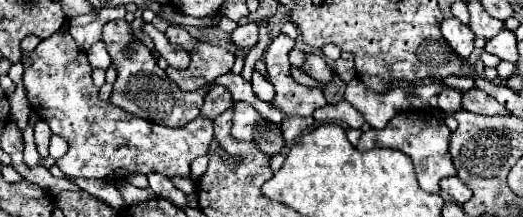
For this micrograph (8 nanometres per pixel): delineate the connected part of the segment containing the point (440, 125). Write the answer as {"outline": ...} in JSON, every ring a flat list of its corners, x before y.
{"outline":[[404,111,396,115,384,129,370,129,368,133,364,133,356,149,368,151,374,147,390,147,390,149,404,151,414,161,420,187,428,193,438,193,440,179,456,175,448,153,448,137,450,137,450,129,444,125,444,119,432,115,430,111]]}

